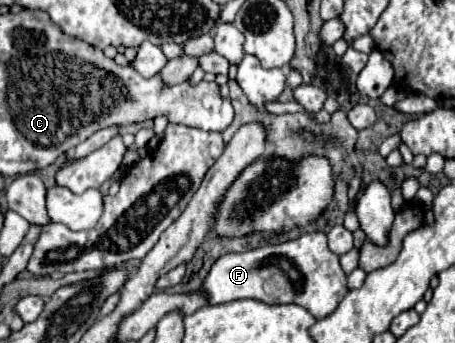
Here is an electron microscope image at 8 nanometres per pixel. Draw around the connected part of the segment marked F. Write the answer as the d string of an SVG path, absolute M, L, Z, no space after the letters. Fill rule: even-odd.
M321 231L305 233L293 241L265 245L245 253L227 253L213 263L199 291L207 297L209 305L235 299L255 299L267 305L295 303L311 311L315 319L331 315L341 299L349 293L347 277L339 265L339 257L329 251L327 235Z

